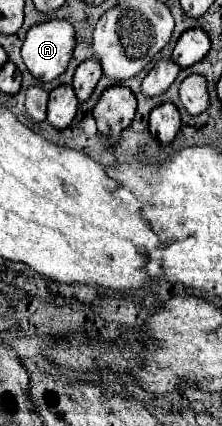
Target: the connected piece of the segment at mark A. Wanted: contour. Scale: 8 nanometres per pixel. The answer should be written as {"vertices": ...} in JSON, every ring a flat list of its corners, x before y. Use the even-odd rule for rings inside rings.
{"vertices":[[47,21,27,31,21,57,29,73,45,83,65,73,73,47,75,31,69,21]]}

